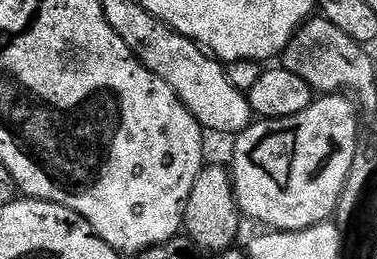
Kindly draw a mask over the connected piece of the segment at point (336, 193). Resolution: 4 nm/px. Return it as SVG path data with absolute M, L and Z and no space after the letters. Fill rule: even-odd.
M321 95L299 115L287 119L254 120L242 133L236 134L233 145L233 190L237 196L237 208L249 217L273 231L297 233L313 225L328 222L336 214L341 192L347 183L352 161L357 153L359 109L348 96Z

